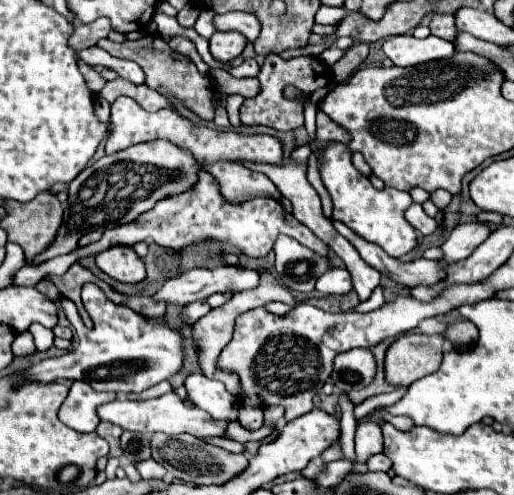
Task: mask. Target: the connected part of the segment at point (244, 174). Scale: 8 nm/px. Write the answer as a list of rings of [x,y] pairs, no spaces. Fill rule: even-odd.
[[[213,163],[209,165],[209,173],[213,173],[219,181],[221,195],[225,195],[231,203],[243,203],[255,197],[271,197],[277,201],[283,199],[267,175],[251,171],[241,163]]]

